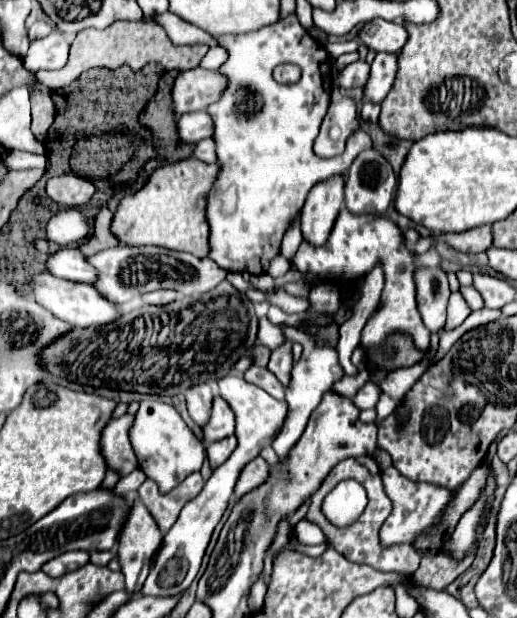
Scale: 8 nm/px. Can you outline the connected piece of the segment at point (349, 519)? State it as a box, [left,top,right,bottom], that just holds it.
[322,480,367,527]

